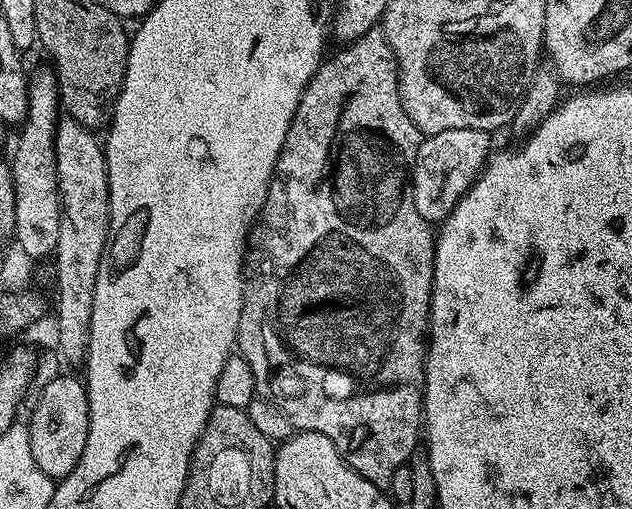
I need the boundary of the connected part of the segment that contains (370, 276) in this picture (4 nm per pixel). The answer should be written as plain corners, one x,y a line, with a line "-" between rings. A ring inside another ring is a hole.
374,26
368,32
362,33
361,36
358,36
356,39
353,39
347,45
341,46
340,48
342,48
341,51
338,52
333,59
332,56
325,58
324,62
320,64
316,74
313,75
312,80
308,83
307,89
304,90
304,96
300,98
300,104
292,118
292,124
288,130
284,148
280,151
272,179
268,183
268,192
266,193
264,208
260,210
259,215
256,217
256,222
252,225
252,230
248,233
248,246
244,256
244,304
242,305
240,324
238,325
236,337
238,340
239,354
244,356
244,360
250,365
250,369
254,369
256,389
261,396
271,399
273,403
277,403
286,413
286,417
292,422
292,426
296,431
317,431
326,437
330,437
330,441
334,441
334,445
340,450
342,458
345,459
363,479
370,481
375,487
388,489
392,486
394,472
396,472
399,467
403,467
409,462
408,458
416,451
416,442
421,442
422,439
424,360
426,358
428,314
430,313
430,301
432,300
436,235
434,234
433,224
424,220
422,214
418,213
415,209
410,172
415,161
416,149
422,140
422,132
416,128
414,121
410,121
410,117
404,111
404,106
400,100
400,70
396,67
396,58
390,49
390,45
384,36
383,30
381,30
379,26

